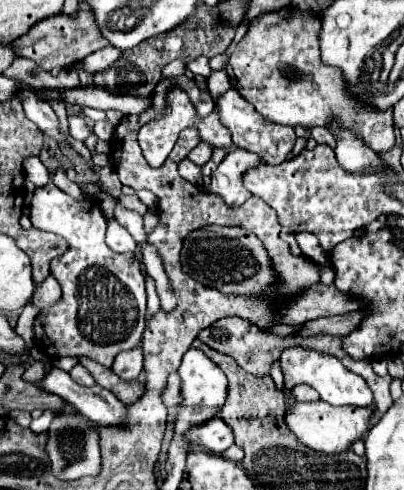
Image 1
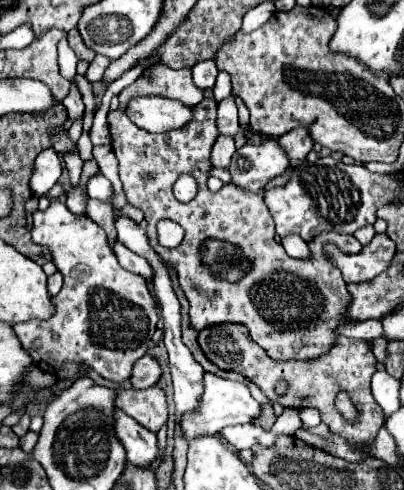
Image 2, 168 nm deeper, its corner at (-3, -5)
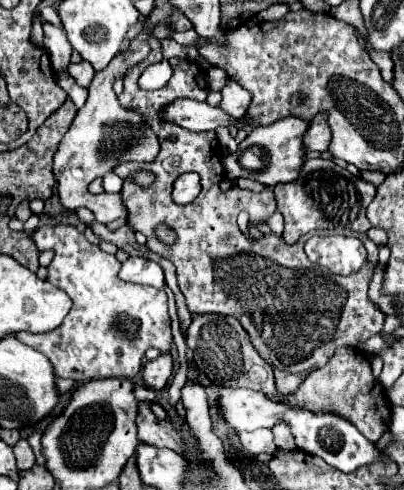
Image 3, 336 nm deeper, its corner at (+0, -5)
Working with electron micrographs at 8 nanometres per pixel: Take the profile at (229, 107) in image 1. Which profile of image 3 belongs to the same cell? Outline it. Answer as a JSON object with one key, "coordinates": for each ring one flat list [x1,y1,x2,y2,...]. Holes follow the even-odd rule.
{"coordinates":[[319,113,311,119,311,125,309,125,309,131,305,133,305,147,307,151,327,151,331,143,331,129,329,129,329,123,327,123,327,115,325,113]]}

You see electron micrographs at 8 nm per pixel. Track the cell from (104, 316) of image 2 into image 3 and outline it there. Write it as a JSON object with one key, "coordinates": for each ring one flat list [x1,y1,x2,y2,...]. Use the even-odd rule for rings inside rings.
{"coordinates":[[43,225,31,239,41,251,55,251,55,259,47,267,47,281,63,289,71,297,73,307,61,327,45,335,21,333,17,339,45,353,53,363,57,377,69,377,77,383,107,377,135,377,149,347,159,349,163,355,171,353,173,335,165,291,147,285,121,283,117,279,117,257,103,253,71,225]]}

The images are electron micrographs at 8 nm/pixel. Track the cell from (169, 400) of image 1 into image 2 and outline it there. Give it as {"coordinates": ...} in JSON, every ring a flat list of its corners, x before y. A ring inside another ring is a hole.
{"coordinates":[[148,387,142,391,136,389,116,389,116,407,126,415,136,419,148,431,158,431,166,423,168,403,160,387]]}

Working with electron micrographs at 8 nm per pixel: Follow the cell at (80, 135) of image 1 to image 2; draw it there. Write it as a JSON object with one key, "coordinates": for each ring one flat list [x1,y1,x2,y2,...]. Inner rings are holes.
{"coordinates":[[72,83,72,87,70,87,70,93,68,93,68,97,62,101,62,105,66,107,66,111,68,111,68,119,70,121,78,121,78,119,82,119,84,117,84,103,82,103,82,95,78,93,78,87]]}

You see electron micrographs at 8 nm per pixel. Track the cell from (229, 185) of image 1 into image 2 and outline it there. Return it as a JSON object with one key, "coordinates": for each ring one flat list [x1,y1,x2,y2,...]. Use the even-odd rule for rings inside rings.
{"coordinates":[[266,141,262,145,246,143,242,149,238,149,230,161,228,171,234,185,246,187,246,191,252,193,260,193,272,177,282,175,288,167,290,161,280,145]]}

